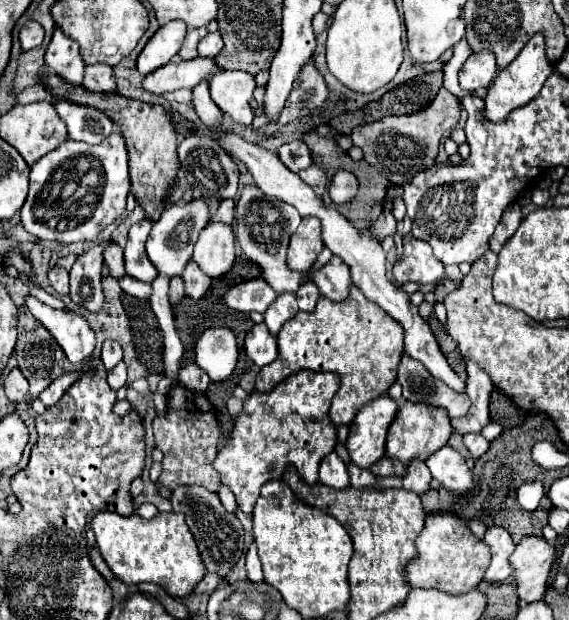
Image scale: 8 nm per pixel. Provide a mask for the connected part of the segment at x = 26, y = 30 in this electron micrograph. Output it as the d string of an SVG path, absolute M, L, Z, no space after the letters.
M28 20L28 22L22 26L18 38L20 38L20 46L22 46L22 50L32 50L32 48L36 48L36 46L42 44L44 28L42 28L38 22Z

